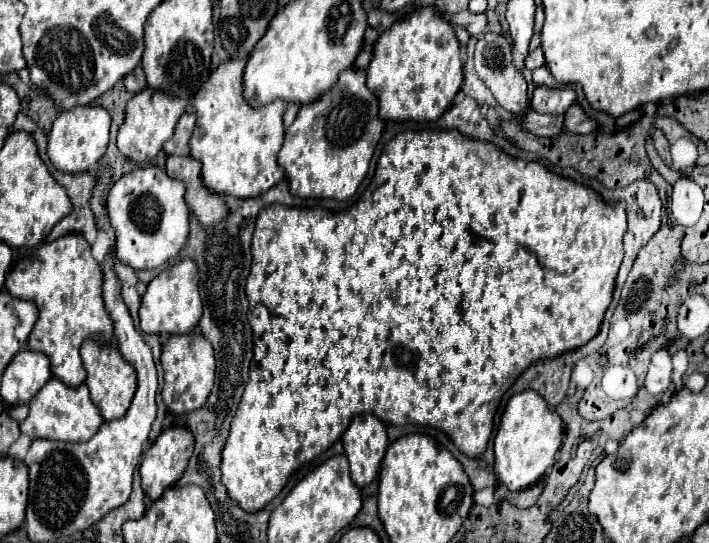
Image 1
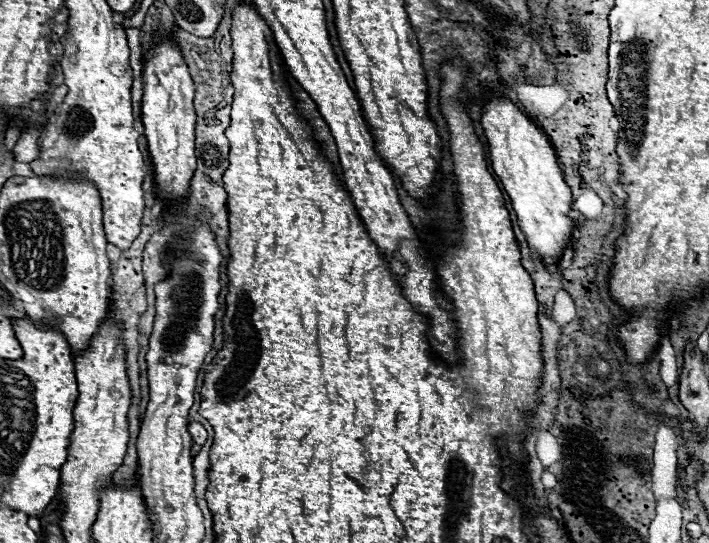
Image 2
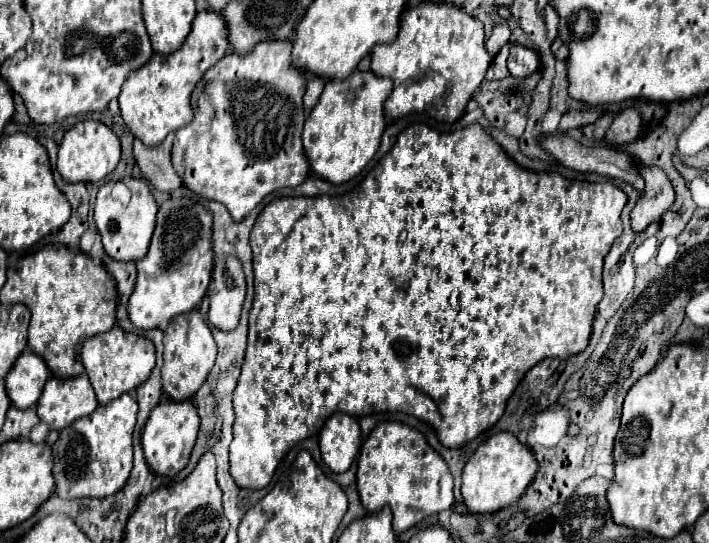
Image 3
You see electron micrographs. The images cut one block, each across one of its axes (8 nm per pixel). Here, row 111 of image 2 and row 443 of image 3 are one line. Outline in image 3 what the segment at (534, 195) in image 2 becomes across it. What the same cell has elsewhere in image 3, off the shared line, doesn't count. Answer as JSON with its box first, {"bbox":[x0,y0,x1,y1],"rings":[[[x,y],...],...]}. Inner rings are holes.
{"bbox":[462,432,538,514],"rings":[[[500,432],[490,436],[478,450],[470,456],[462,472],[462,496],[468,512],[472,514],[494,514],[502,508],[508,508],[518,500],[530,480],[534,478],[538,462],[528,446],[520,444],[514,434]]]}

